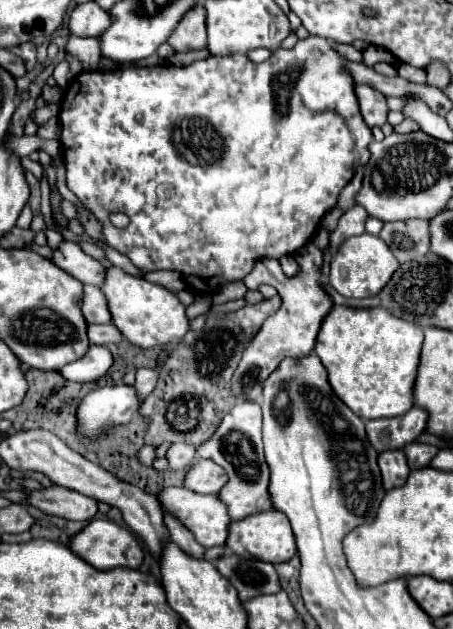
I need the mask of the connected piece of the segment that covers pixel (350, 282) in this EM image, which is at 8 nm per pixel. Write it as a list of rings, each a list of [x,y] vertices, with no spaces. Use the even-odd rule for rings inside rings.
[[[362,233],[358,237],[346,239],[338,253],[332,259],[330,265],[330,285],[344,297],[352,299],[364,299],[364,297],[374,297],[378,291],[390,281],[392,273],[398,269],[398,261],[394,259],[392,251],[382,243],[380,237],[374,237],[370,233]]]

